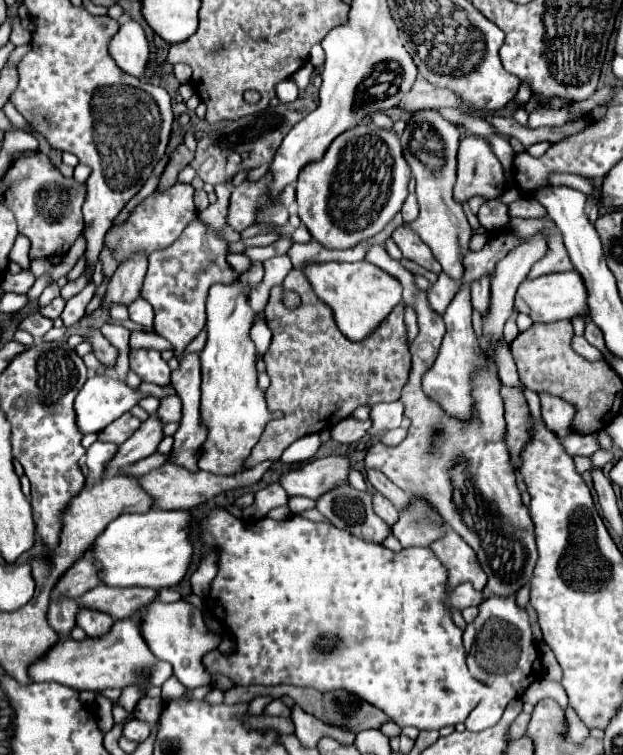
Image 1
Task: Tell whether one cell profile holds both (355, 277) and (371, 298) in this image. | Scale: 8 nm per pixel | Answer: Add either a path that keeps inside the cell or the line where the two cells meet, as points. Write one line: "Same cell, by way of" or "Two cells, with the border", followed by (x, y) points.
Same cell, by way of (368, 300)

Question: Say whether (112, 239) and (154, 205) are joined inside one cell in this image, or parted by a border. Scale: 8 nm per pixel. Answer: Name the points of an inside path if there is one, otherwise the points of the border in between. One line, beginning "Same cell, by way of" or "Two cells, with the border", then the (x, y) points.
Same cell, by way of (114, 237), (143, 238)

